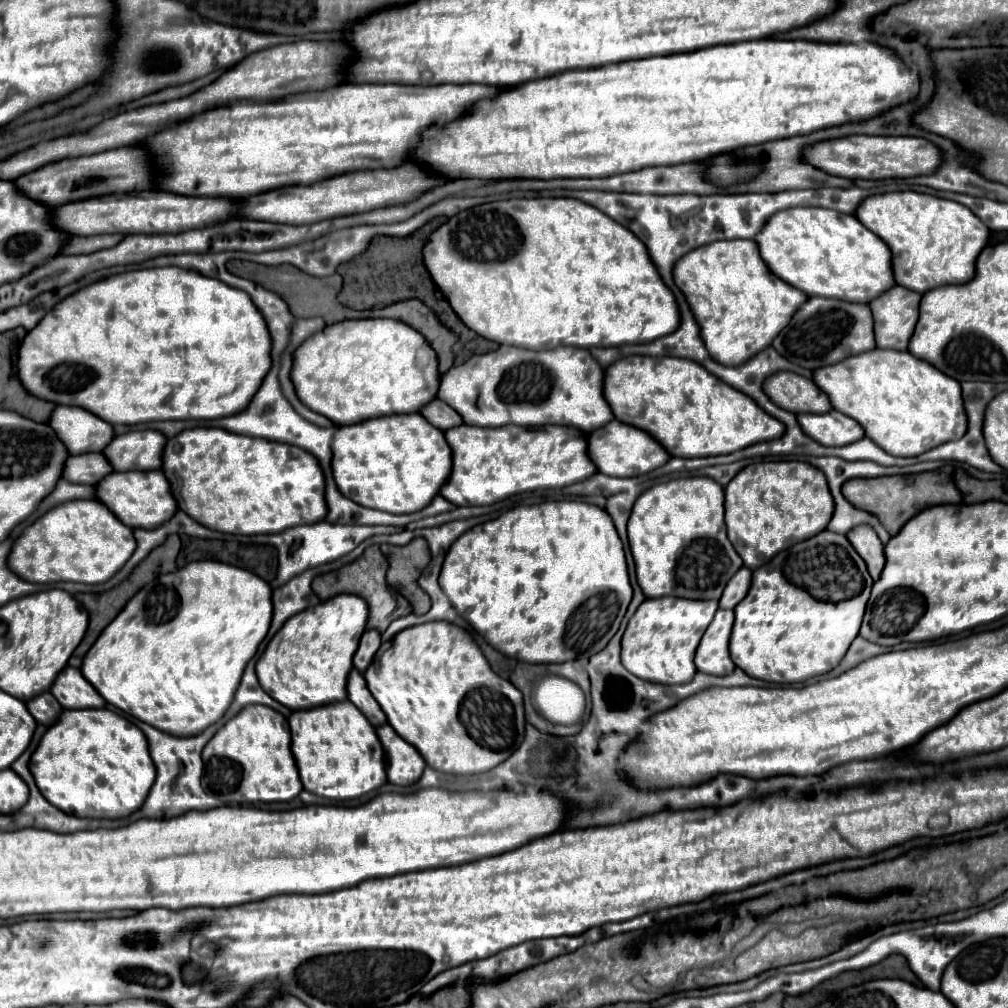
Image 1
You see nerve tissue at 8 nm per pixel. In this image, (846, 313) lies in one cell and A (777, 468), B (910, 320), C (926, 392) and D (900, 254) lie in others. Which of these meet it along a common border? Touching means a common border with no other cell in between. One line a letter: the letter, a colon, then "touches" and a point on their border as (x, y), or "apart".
A: apart
B: touches (873, 325)
C: touches (844, 359)
D: apart

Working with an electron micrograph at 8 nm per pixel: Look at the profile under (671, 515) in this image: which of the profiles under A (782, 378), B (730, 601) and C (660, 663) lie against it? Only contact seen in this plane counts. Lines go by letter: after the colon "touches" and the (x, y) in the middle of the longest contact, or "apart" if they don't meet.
A: apart
B: touches (728, 582)
C: touches (683, 597)

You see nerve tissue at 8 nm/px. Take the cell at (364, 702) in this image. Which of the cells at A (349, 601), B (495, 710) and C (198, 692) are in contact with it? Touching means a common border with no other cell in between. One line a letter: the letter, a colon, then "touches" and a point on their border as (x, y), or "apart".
A: touches (346, 683)
B: touches (374, 698)
C: apart

